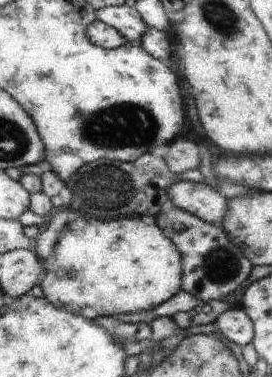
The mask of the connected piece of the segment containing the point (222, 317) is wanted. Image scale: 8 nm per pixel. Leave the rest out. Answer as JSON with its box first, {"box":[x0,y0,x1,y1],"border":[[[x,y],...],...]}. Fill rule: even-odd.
{"box":[213,308,254,347],"border":[[[230,308],[222,312],[213,321],[213,326],[229,342],[241,347],[252,342],[254,337],[251,321],[241,308]]]}

